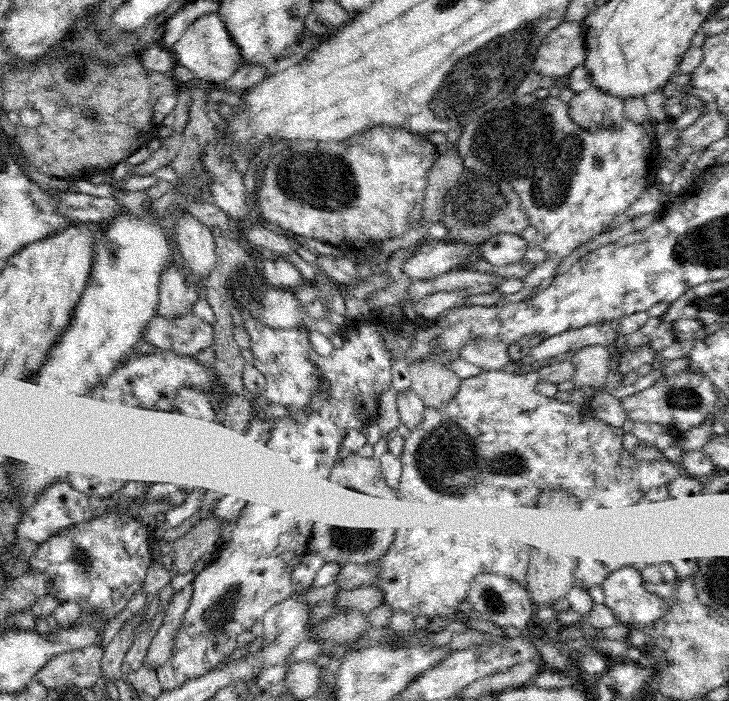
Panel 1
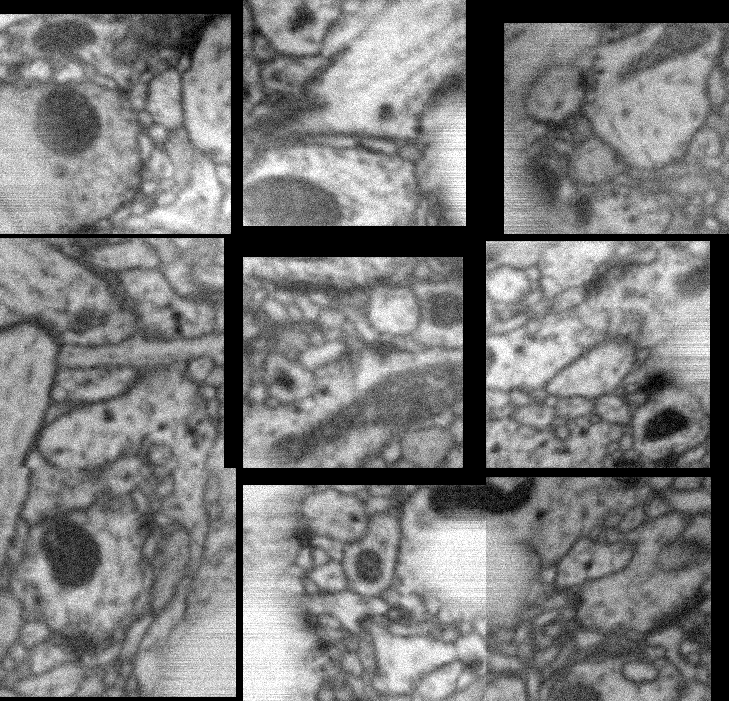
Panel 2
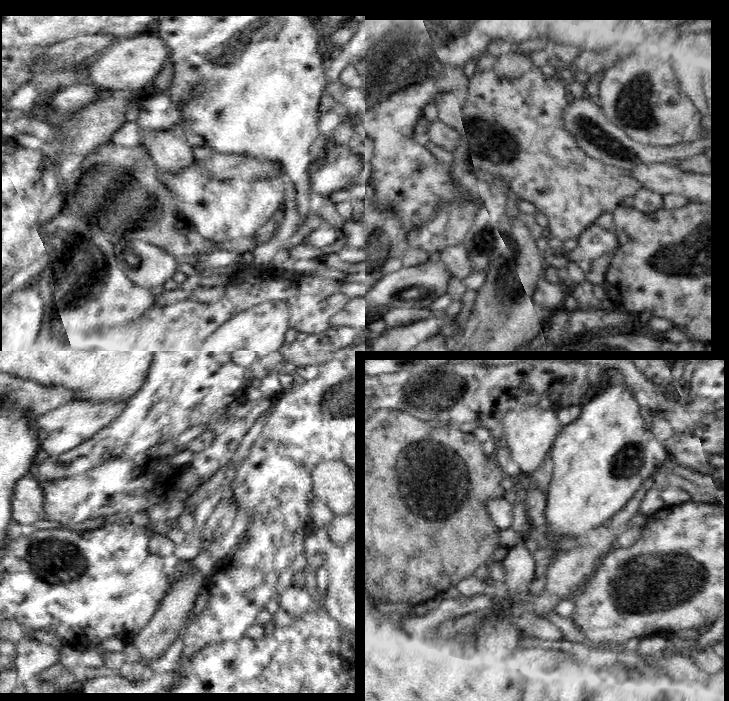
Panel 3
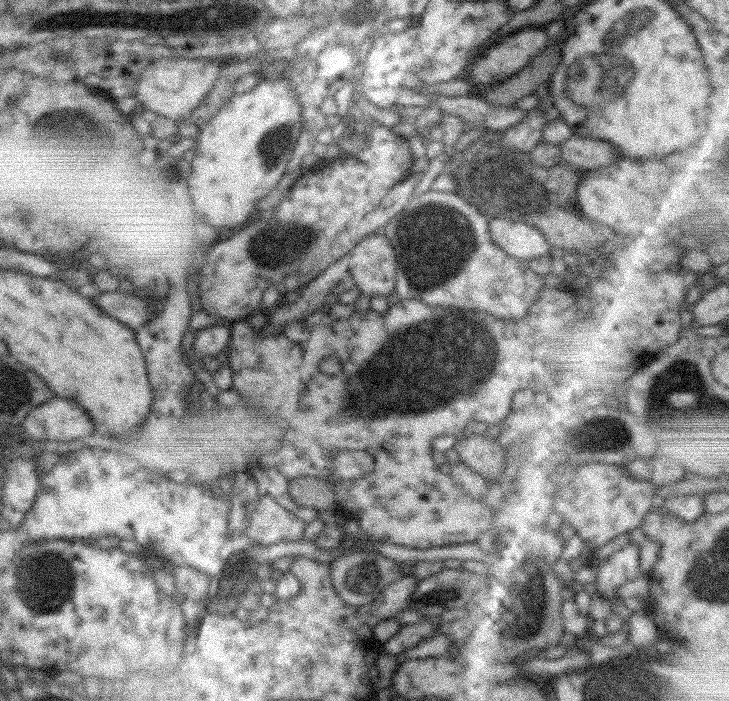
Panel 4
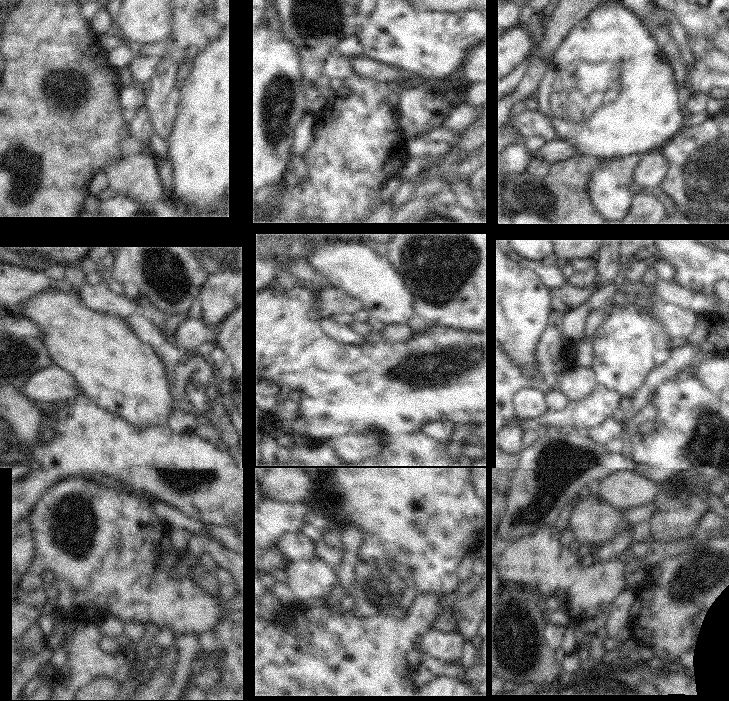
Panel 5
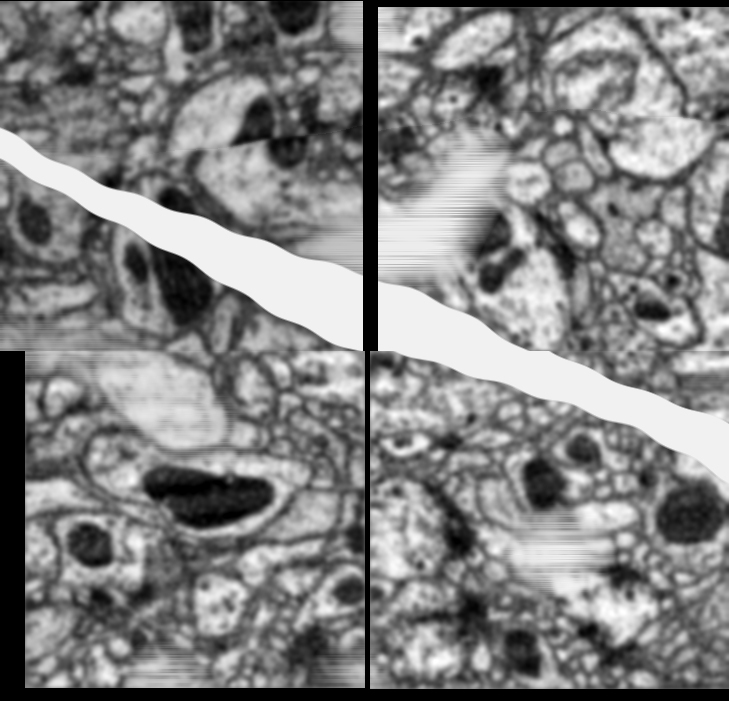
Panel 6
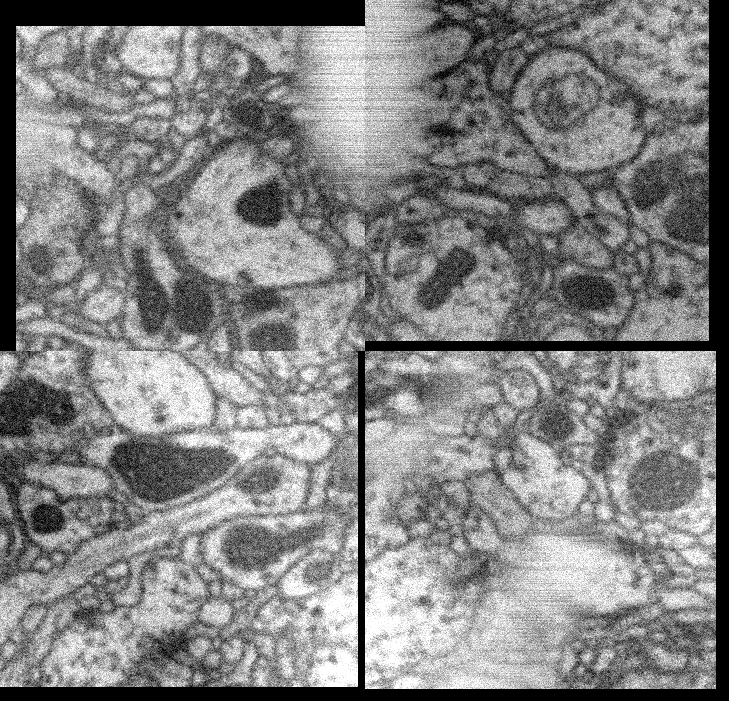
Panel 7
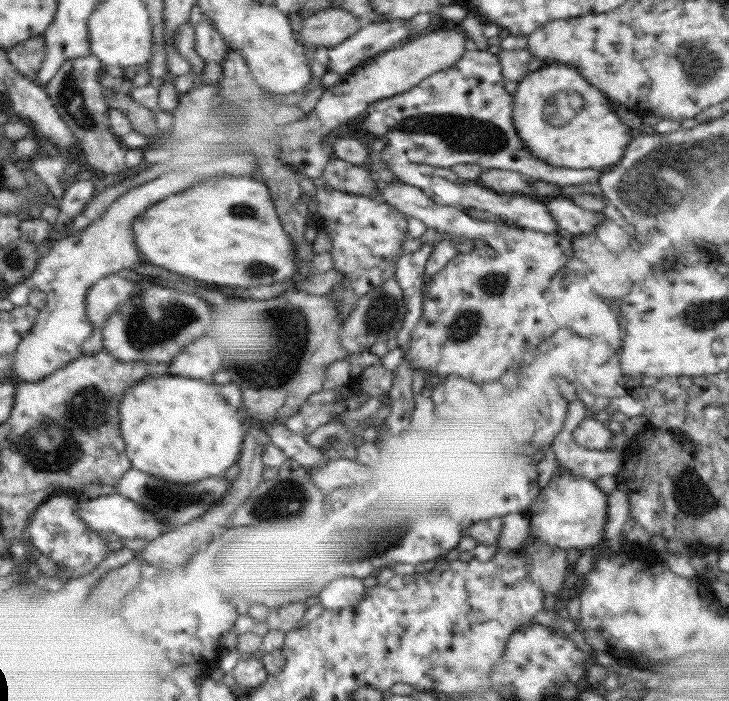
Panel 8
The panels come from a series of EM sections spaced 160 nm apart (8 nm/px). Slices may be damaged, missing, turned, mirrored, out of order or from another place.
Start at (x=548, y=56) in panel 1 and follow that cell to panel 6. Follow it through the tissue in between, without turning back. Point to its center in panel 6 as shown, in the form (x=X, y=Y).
(x=468, y=44)

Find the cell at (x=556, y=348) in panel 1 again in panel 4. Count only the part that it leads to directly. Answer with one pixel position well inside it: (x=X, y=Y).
(x=638, y=322)

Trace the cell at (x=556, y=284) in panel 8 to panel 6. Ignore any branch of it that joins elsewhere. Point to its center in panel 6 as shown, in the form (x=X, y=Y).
(x=670, y=319)

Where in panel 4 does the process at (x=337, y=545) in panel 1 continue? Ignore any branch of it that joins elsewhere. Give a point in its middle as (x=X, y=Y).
(x=310, y=492)

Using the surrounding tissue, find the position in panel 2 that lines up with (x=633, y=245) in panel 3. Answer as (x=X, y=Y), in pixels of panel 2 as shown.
(x=613, y=562)

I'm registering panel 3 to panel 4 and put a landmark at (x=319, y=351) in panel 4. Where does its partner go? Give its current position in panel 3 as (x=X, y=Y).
(x=333, y=351)

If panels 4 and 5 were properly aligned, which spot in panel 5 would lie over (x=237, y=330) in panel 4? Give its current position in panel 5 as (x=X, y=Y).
(x=237, y=320)

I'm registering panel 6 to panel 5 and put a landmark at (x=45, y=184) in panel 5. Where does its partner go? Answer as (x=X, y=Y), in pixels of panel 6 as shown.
(x=68, y=210)

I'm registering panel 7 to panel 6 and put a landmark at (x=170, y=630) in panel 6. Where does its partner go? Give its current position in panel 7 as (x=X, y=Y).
(x=129, y=611)

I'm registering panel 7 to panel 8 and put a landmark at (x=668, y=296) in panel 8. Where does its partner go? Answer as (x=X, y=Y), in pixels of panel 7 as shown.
(x=656, y=314)

